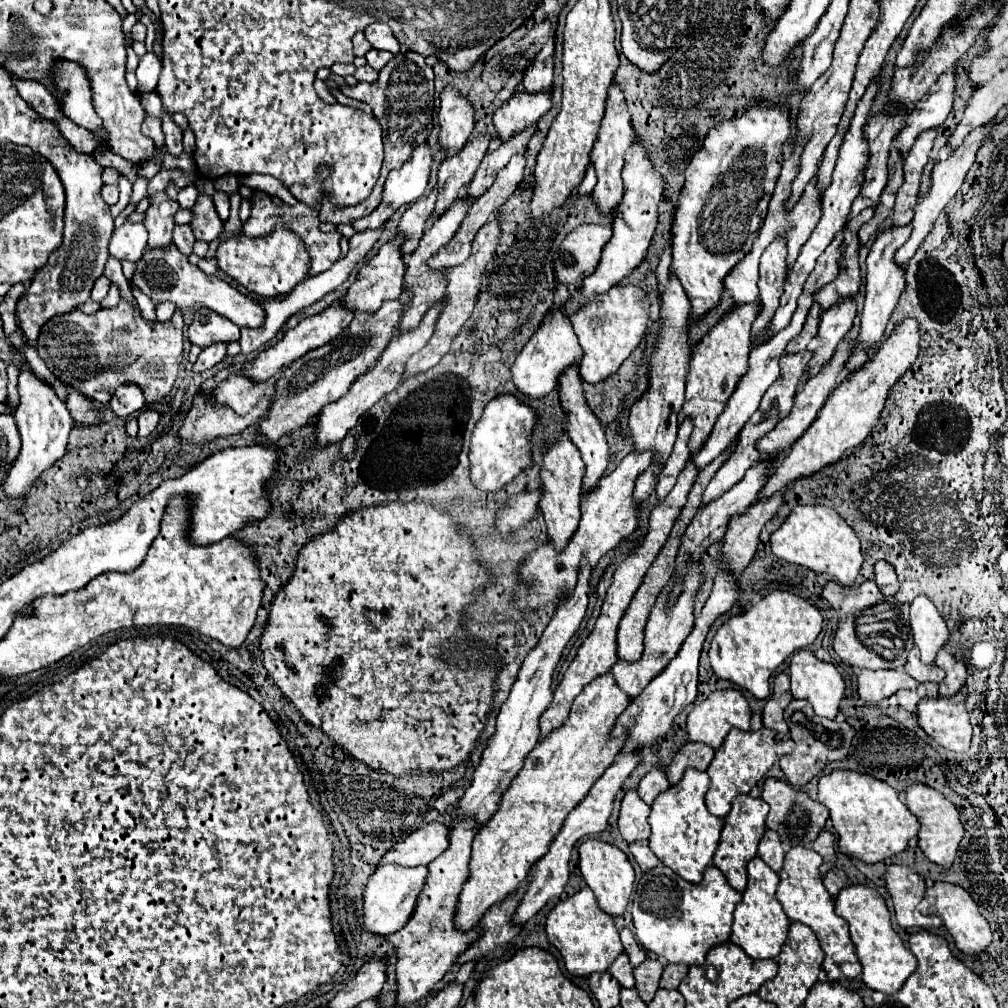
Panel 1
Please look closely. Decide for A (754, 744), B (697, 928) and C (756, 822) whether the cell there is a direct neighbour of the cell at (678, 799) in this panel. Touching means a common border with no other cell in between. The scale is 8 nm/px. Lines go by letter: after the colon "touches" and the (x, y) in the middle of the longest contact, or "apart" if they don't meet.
A: touches (705, 801)
B: touches (683, 877)
C: touches (718, 842)

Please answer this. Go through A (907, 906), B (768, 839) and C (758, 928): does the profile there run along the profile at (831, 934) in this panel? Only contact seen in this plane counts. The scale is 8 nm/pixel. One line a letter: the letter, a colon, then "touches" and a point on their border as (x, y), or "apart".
A: apart
B: touches (783, 861)
C: touches (779, 901)

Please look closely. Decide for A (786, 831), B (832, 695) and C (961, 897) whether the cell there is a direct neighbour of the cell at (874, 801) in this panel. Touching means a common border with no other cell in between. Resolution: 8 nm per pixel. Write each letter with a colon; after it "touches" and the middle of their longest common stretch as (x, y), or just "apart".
A: touches (824, 805)
B: apart
C: apart

